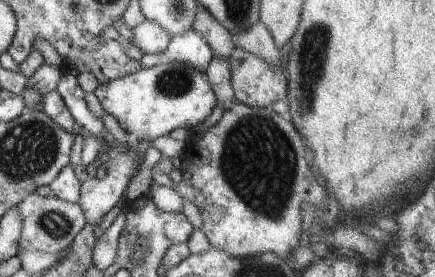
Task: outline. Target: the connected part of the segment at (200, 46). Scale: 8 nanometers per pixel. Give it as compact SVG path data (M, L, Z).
M193 27L185 31L183 35L175 35L164 51L164 60L181 61L197 67L197 71L207 71L207 67L213 59L213 51L205 41L205 35L201 37Z

